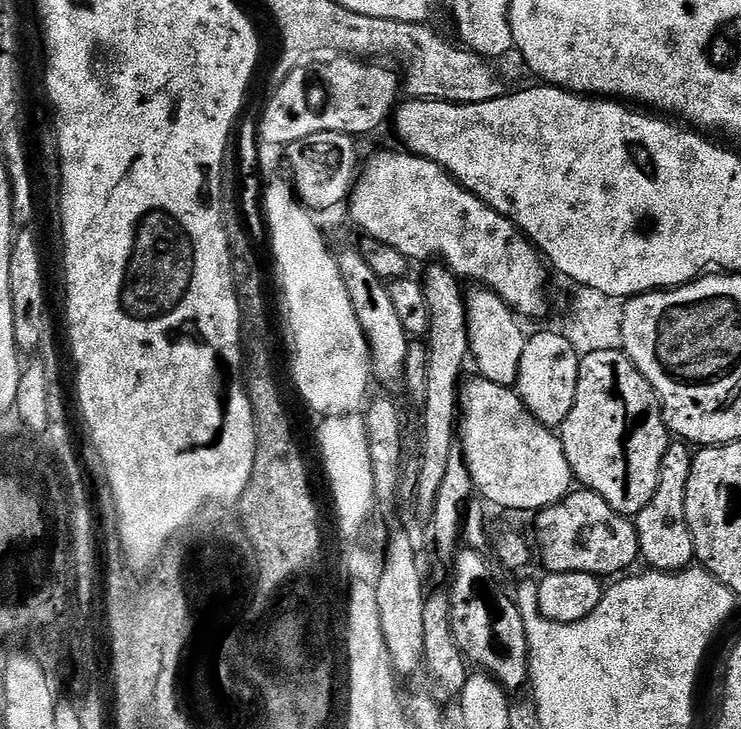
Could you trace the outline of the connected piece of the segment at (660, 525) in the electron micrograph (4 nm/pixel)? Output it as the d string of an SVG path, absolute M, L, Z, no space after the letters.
M684 442L669 443L666 454L662 458L658 486L654 490L654 498L634 517L640 560L649 569L658 572L683 572L693 567L696 560L696 547L690 534L690 526L686 522L686 482L690 478L693 453Z

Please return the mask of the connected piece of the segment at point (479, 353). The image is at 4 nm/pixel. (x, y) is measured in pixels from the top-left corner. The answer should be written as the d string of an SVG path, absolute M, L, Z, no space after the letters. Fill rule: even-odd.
M476 290L471 297L467 297L468 305L468 333L470 334L471 363L483 379L494 382L503 388L512 388L520 373L522 350L526 343L526 331L515 312L508 307L504 300L498 298L493 292Z

